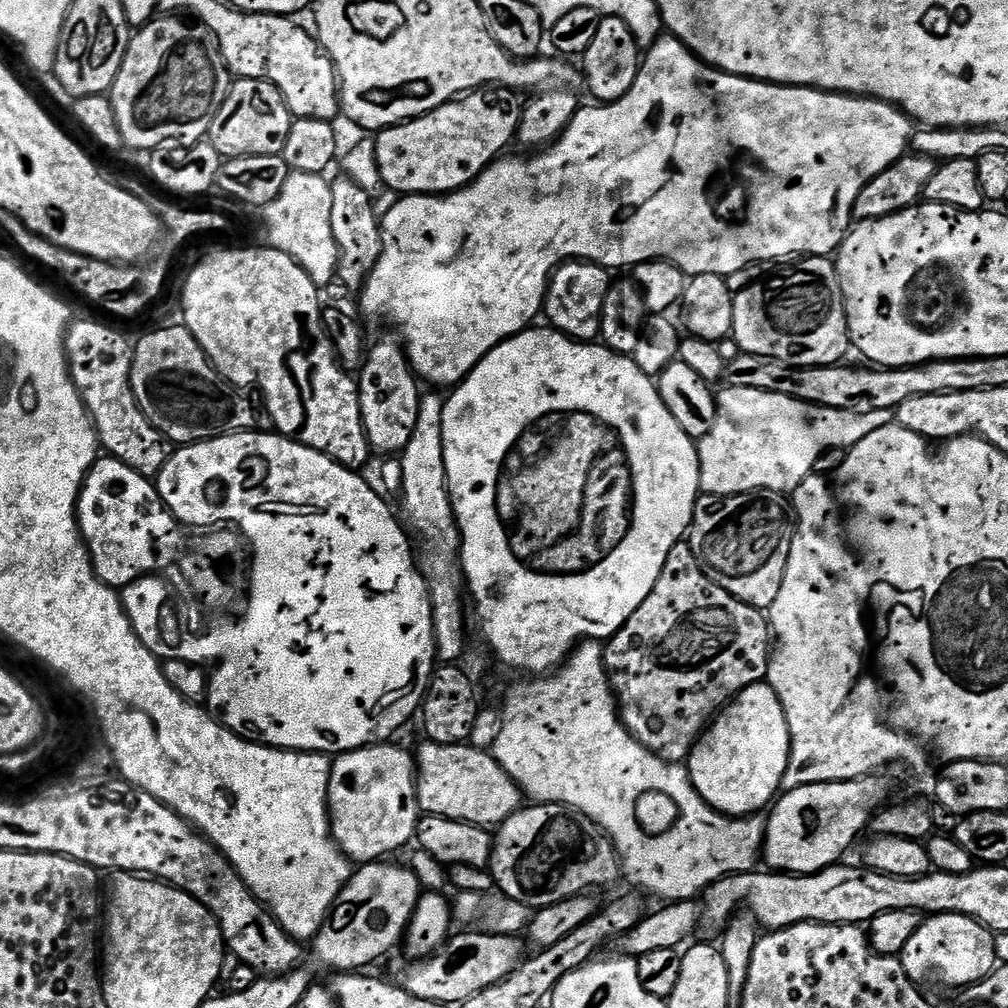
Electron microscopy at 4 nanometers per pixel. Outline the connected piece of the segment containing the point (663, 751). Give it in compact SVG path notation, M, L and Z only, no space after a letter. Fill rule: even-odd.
M681 542L666 554L666 566L662 566L662 574L658 574L658 582L654 582L654 590L650 590L646 602L630 614L630 618L612 635L612 639L604 644L604 665L608 680L612 684L612 690L616 693L616 702L620 709L620 720L626 726L626 730L638 743L646 746L664 760L669 760L671 764L678 764L687 761L696 741L700 739L701 732L712 723L714 717L729 700L746 690L746 686L754 686L761 683L768 674L768 661L770 659L770 624L766 619L765 613L759 608L752 608L746 602L731 596L722 586L710 579L700 568L700 563L694 558L691 543Z

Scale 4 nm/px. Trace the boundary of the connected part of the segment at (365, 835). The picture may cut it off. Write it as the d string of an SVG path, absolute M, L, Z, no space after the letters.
M396 742L370 744L353 752L341 752L332 760L328 787L328 819L332 821L332 837L353 862L380 862L390 852L396 852L413 843L416 827L422 815L416 793L418 769L413 753L399 748Z

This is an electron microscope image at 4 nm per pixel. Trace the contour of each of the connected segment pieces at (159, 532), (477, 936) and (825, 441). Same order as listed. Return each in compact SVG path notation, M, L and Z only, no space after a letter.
M100 458L92 465L91 470L88 472L88 477L84 479L84 486L80 489L80 501L76 504L76 515L80 526L80 535L83 536L84 542L88 546L88 553L92 555L92 567L96 569L96 574L100 577L103 584L109 584L111 588L117 590L122 590L126 585L133 584L141 576L163 573L163 568L170 567L179 558L180 551L184 548L185 529L179 520L175 520L172 517L171 512L169 512L167 506L162 502L162 498L156 490L155 483L149 477L138 474L130 466L126 466L121 460Z
M487 930L460 931L464 932L449 935L437 952L417 959L405 970L402 986L414 998L438 1002L442 1006L463 1006L467 1000L474 998L474 994L482 994L486 986L505 980L526 959L525 941L519 935L501 936Z
M727 386L719 389L716 398L716 421L710 430L710 434L706 434L700 441L698 447L700 449L700 491L709 496L737 496L743 492L778 492L781 494L791 494L808 476L813 475L818 458L822 453L829 452L831 448L849 449L853 448L858 442L862 442L862 438L874 434L874 430L882 430L882 426L893 423L893 410L870 410L870 414L854 414L850 410L834 410L826 406L818 406L817 404L807 404L801 400L794 398L786 398L786 394L774 394L766 390L750 390L749 388L730 388Z

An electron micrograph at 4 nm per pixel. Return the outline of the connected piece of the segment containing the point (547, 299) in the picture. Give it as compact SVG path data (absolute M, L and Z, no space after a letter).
M565 262L552 274L544 297L543 315L558 332L564 332L577 342L592 342L600 336L600 315L610 287L609 269L587 262Z

